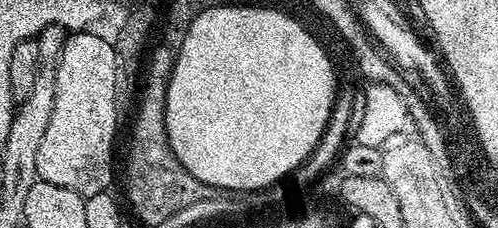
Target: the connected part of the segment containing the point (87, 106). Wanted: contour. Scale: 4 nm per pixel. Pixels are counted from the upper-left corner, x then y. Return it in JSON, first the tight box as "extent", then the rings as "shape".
{"extent":[37,33,115,197],"shape":[[[80,33],[69,41],[69,49],[63,47],[61,58],[57,64],[57,82],[55,83],[55,111],[51,111],[51,123],[47,123],[47,131],[43,135],[43,143],[39,143],[39,163],[37,176],[47,183],[55,183],[55,187],[67,187],[81,197],[90,197],[106,192],[113,185],[115,178],[109,173],[109,133],[113,133],[113,53],[101,45],[101,40],[89,33]]]}

